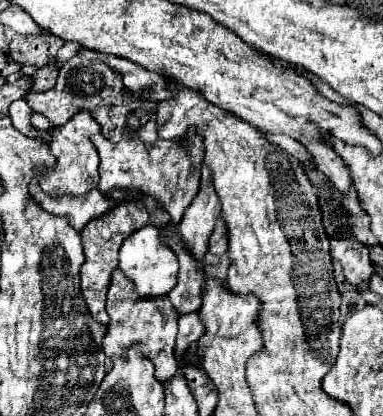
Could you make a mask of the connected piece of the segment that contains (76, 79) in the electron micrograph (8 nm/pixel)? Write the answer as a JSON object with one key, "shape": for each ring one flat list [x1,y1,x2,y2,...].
{"shape":[[71,57,59,71,57,83,53,89,43,91,43,93,29,93,25,99,29,107,49,119,53,127,65,125,75,111,87,109,95,121,103,129,103,137,111,143,119,141,131,141,131,139,141,139,147,147,157,141,157,111,153,101,135,101,135,99,125,99,123,93,123,83,119,73,115,73,111,67,99,61,81,61,79,57]]}

